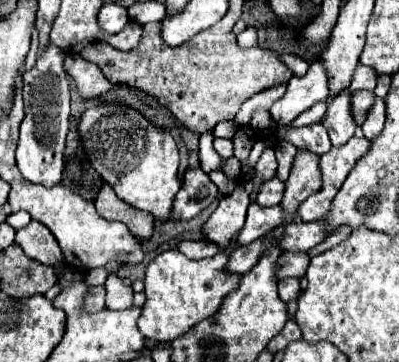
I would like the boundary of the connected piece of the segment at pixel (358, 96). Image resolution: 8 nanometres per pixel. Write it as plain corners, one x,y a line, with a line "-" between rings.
372,90
354,92
354,120
358,122
358,126
364,124
366,116
368,116
368,110
372,108
374,100
376,100
376,94

